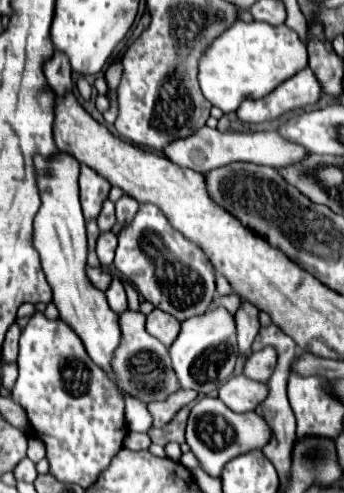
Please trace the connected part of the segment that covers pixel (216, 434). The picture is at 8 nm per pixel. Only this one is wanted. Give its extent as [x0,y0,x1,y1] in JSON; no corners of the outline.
[187,396,271,476]

